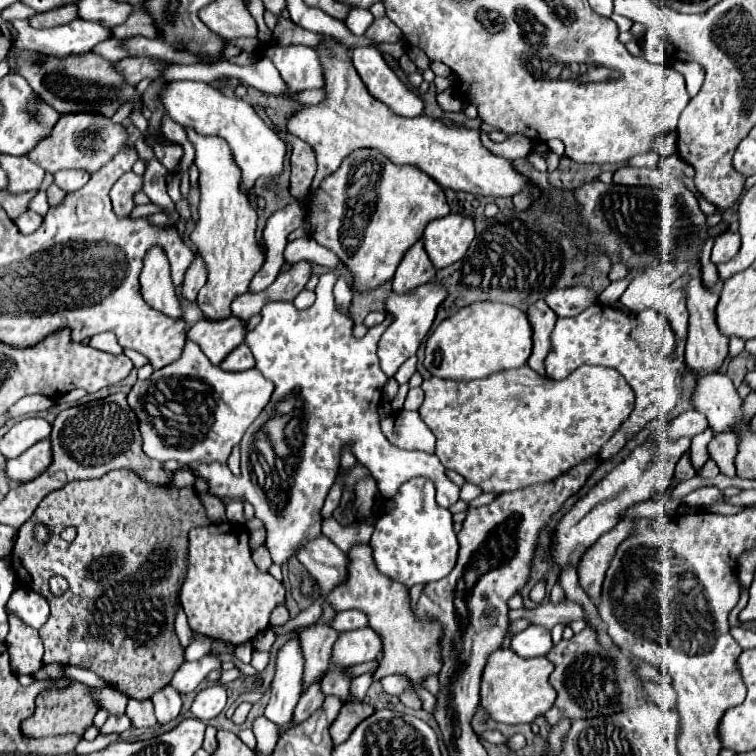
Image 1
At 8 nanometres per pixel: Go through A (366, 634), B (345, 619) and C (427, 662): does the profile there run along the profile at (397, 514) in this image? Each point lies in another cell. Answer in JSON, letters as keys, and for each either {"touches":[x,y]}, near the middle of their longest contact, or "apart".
{"A":"apart","B":"apart","C":{"touches":[381,572]}}

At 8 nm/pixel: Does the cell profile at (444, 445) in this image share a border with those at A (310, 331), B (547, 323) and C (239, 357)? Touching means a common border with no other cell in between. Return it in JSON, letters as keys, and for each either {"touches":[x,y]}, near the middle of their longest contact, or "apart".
{"A":{"touches":[440,460]},"B":{"touches":[535,370]},"C":"apart"}

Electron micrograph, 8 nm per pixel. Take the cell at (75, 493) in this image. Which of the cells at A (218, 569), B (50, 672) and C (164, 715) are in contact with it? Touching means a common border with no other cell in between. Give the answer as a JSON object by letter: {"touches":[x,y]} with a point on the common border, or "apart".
{"A":{"touches":[186,558]},"B":{"touches":[53,663]},"C":{"touches":[158,690]}}

